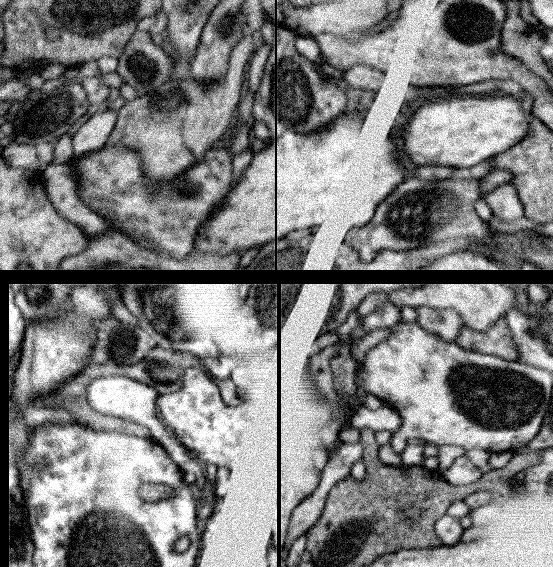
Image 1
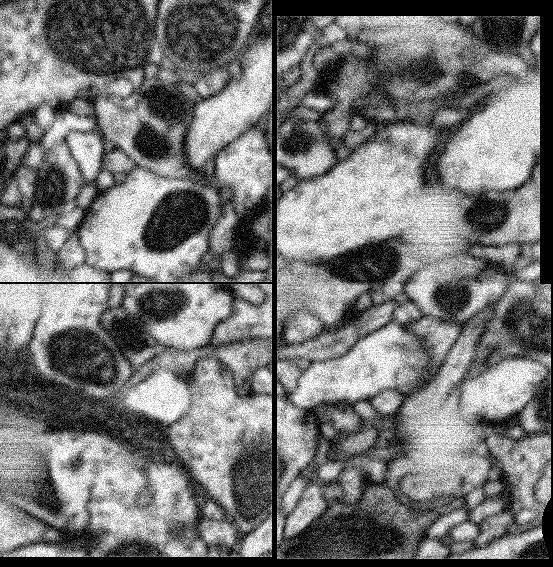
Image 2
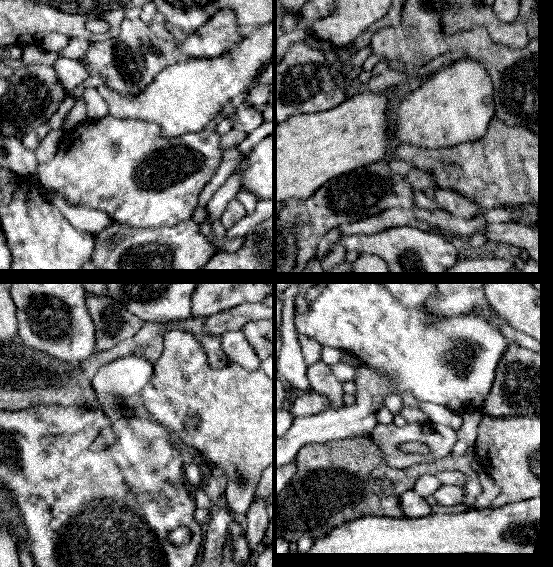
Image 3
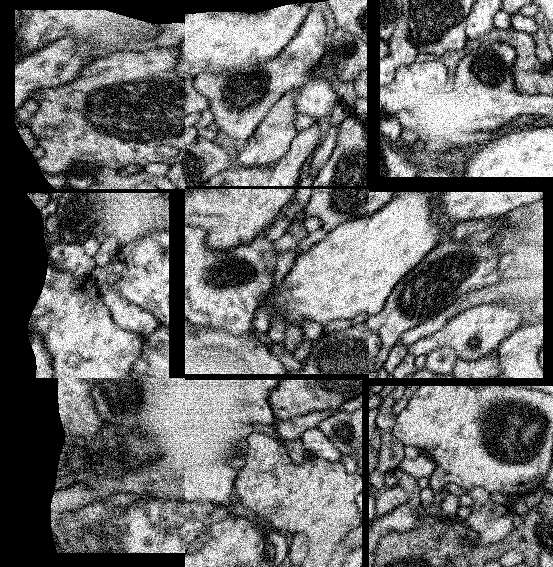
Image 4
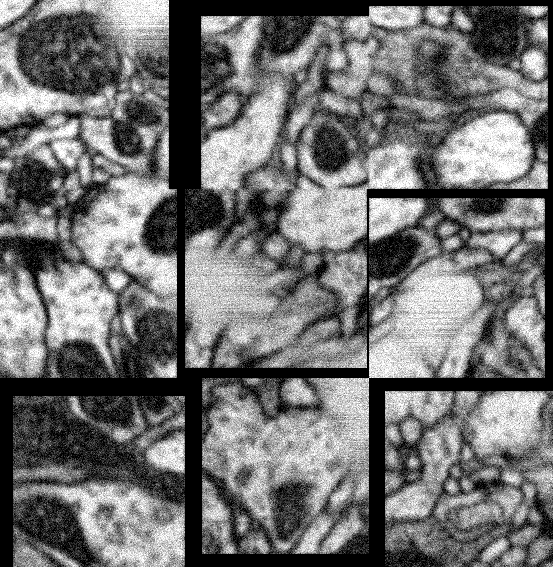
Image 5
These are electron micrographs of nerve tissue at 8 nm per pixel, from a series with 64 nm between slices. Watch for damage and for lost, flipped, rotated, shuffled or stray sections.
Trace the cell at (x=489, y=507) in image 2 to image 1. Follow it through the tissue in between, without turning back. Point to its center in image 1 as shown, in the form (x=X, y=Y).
(x=477, y=500)

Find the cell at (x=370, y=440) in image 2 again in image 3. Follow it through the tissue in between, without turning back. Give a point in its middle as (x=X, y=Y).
(x=311, y=402)

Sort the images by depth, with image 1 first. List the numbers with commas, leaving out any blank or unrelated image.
1, 4, 3, 5, 2

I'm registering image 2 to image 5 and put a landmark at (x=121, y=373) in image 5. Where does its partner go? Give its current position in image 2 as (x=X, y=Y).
(x=117, y=346)

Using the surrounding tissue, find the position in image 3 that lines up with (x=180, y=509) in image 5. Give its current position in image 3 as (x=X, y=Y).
(x=130, y=429)

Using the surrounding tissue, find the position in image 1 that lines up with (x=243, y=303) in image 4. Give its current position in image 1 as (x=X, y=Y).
(x=191, y=223)

